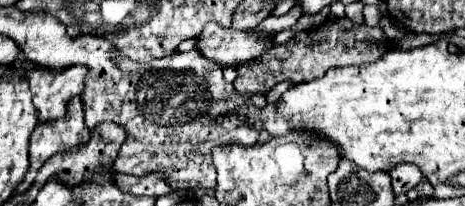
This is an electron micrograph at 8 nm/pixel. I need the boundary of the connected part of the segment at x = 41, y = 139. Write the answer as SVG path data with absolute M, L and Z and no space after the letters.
M75 96L69 100L69 112L61 118L49 124L37 124L31 134L31 148L29 148L29 172L17 186L17 190L27 190L29 184L33 184L37 170L45 164L47 158L51 158L57 152L69 150L77 144L85 144L89 140L89 128L85 128L83 120L83 108L81 98Z

